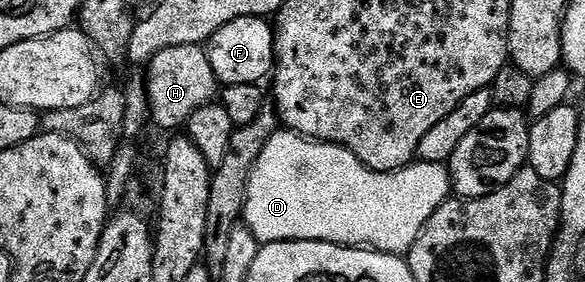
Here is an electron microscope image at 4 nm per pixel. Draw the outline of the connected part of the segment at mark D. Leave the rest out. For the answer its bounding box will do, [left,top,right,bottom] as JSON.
[244,129,450,256]

